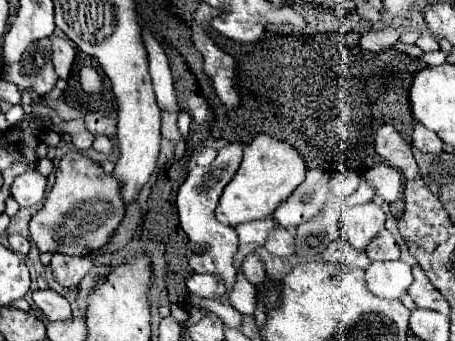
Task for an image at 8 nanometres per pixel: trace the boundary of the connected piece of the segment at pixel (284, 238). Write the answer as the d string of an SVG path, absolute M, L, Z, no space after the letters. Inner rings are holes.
M276 225L274 229L272 229L272 233L270 233L270 237L266 239L266 245L264 245L266 249L268 249L268 253L272 253L272 255L278 255L278 257L290 257L290 255L294 255L294 237L292 237L292 233L288 233L284 227L280 227L280 225Z

